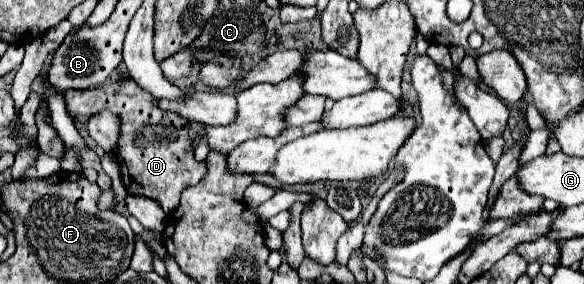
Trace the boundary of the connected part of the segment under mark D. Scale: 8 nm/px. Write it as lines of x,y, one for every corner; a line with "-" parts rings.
130,79
122,85
106,83
102,87
84,89
84,91
70,89
70,91
66,91
66,103
68,103
68,113
72,117
78,117
82,123
86,123
92,113
98,113
102,109
110,109
116,115
120,115
122,135
120,135
120,149
118,149
116,159
118,159
118,165
120,165
120,171
122,171
122,181
124,181
126,189
132,191
132,195
144,195
144,197
158,201
160,207
168,215
178,207
180,191
190,187
190,185
196,185
200,179
206,177
206,161
196,161
196,157
194,157
194,143
190,143
190,127
188,127
186,119
182,119
180,115
174,115
172,111
162,111
154,103
154,97
144,93

